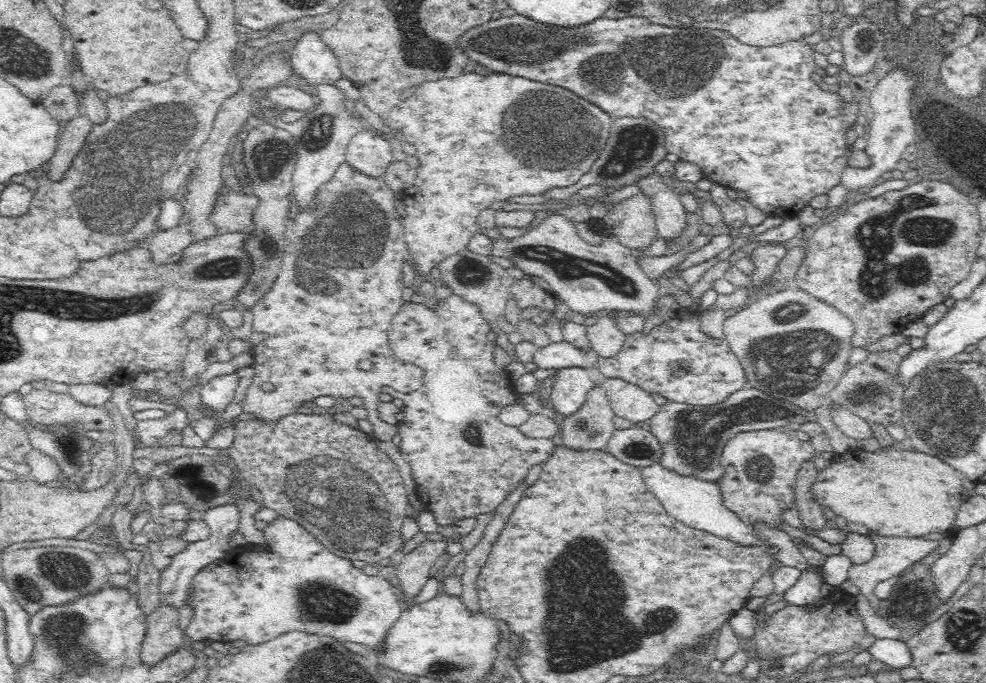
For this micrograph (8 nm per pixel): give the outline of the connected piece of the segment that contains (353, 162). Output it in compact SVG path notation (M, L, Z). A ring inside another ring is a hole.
M359 130L348 143L344 163L366 176L382 178L387 165L394 160L391 144L380 134Z

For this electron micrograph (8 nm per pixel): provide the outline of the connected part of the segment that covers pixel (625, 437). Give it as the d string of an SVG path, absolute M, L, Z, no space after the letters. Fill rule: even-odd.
M624 428L612 430L606 448L610 454L632 466L650 466L659 462L662 456L662 445L650 430Z

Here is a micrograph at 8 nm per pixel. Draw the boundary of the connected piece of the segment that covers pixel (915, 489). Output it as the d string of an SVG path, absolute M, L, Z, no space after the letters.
M903 442L888 449L876 448L874 454L855 447L854 451L848 451L848 454L844 455L842 462L834 461L828 469L820 470L812 486L812 493L818 505L830 509L838 517L866 527L871 532L902 537L952 533L958 510L954 494L960 492L964 495L966 490L959 471L935 455L906 449Z

